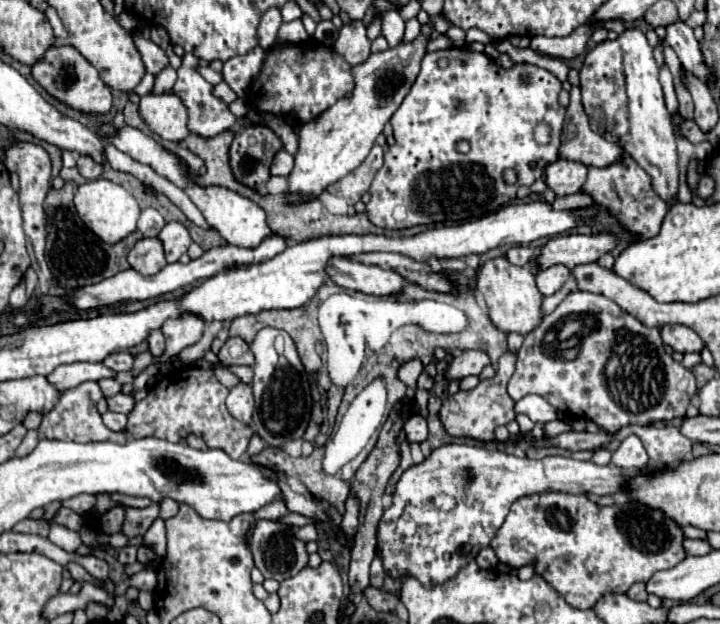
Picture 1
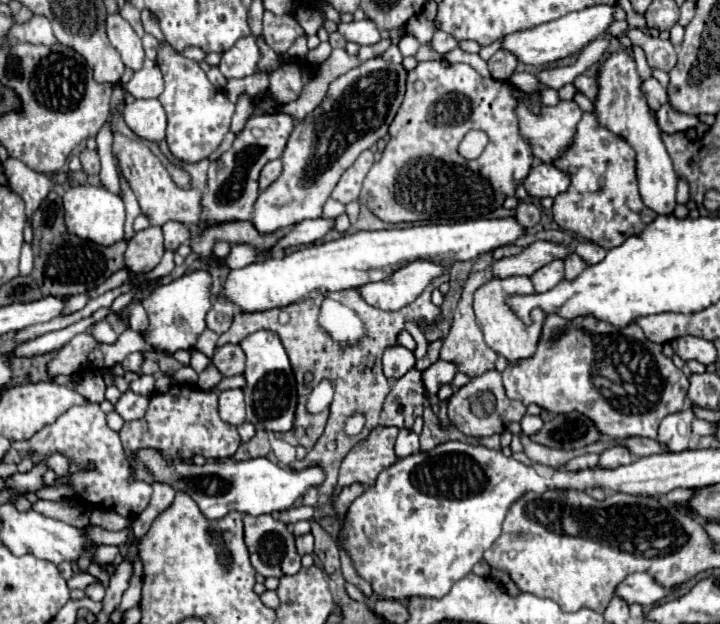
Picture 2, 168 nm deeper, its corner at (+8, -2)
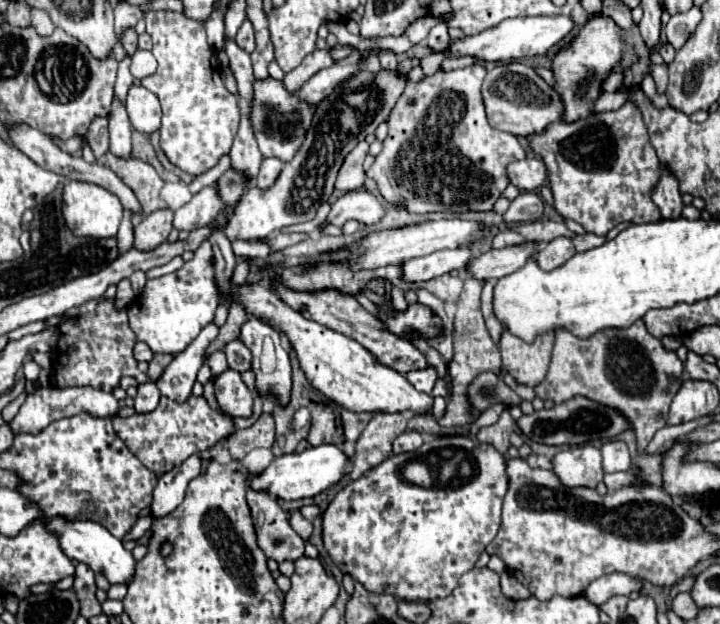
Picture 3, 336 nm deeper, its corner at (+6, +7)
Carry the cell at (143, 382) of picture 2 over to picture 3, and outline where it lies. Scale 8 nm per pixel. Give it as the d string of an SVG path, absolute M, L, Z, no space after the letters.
M94 299L94 303L84 303L66 311L68 321L58 325L62 337L58 347L52 353L52 371L56 387L98 387L102 391L112 391L118 387L122 375L134 377L138 383L150 381L146 373L138 369L136 359L132 357L132 347L136 343L134 331L130 331L126 311L114 311L112 299Z

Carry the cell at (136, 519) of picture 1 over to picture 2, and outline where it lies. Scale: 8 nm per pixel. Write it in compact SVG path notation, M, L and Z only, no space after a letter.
M94 510L90 514L90 524L100 526L104 530L122 530L130 526L130 518L124 518L112 510Z

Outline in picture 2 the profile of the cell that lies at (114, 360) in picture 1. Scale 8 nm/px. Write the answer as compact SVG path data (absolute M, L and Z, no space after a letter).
M134 352L134 354L130 354L130 356L126 356L126 358L124 358L122 366L124 366L124 370L138 372L138 370L140 370L140 366L142 366L142 362L144 362L144 354L142 354L142 352Z

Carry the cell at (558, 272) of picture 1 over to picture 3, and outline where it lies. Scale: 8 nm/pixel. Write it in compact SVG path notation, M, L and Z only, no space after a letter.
M558 237L558 239L550 241L548 245L544 245L544 247L536 253L534 259L536 259L536 263L538 263L540 269L552 271L552 269L564 265L568 259L572 259L574 253L576 253L576 251L574 251L572 241L566 239L566 237Z

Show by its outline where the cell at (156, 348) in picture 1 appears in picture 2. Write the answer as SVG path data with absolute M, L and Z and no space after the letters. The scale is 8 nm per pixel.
M132 300L128 306L128 324L134 332L140 332L140 334L146 334L148 330L148 316L146 316L146 310L142 306L140 300Z

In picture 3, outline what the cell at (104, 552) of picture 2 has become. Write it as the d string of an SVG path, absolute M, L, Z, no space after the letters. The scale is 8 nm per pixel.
M150 515L138 519L136 525L134 525L126 535L124 535L122 541L138 541L138 539L140 539L148 529L150 529L150 523L152 523L152 517L150 517Z

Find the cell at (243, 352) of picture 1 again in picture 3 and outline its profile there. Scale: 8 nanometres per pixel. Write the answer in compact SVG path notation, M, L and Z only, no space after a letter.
M234 339L230 341L226 347L224 347L224 353L226 353L226 359L228 359L228 367L242 373L242 371L248 371L250 369L250 349L240 341L240 339Z

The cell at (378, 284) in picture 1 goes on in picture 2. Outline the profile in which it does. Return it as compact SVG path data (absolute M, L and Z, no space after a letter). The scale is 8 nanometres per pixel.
M418 260L400 268L392 278L370 282L358 290L370 306L380 310L400 310L406 304L412 304L424 292L424 288L442 274L444 266Z

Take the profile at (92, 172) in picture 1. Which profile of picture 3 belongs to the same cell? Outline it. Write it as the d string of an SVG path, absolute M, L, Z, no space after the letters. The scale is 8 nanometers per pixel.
M108 117L94 119L94 123L86 133L86 139L90 149L94 151L94 157L100 159L108 151Z

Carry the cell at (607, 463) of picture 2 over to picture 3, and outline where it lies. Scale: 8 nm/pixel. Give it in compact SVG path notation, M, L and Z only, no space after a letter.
M608 441L602 445L602 467L604 473L616 473L616 471L628 471L632 461L628 453L628 445L624 441Z

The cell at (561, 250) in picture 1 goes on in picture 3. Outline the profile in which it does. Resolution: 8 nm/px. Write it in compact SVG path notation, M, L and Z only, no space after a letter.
M522 243L504 249L490 249L466 265L466 273L476 279L500 279L524 267L528 257L536 253L534 243Z

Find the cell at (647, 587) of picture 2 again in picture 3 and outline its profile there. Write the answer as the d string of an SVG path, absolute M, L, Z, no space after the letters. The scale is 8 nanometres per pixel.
M610 573L610 575L604 575L602 579L596 579L594 583L590 583L584 597L600 607L602 603L606 603L606 599L610 599L614 595L626 595L628 597L634 591L642 591L642 585L644 585L644 581L636 575Z

